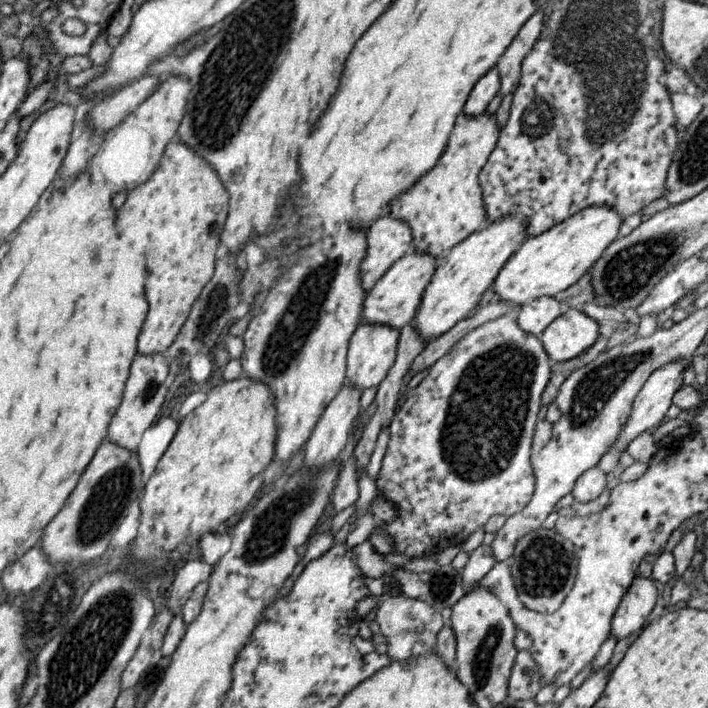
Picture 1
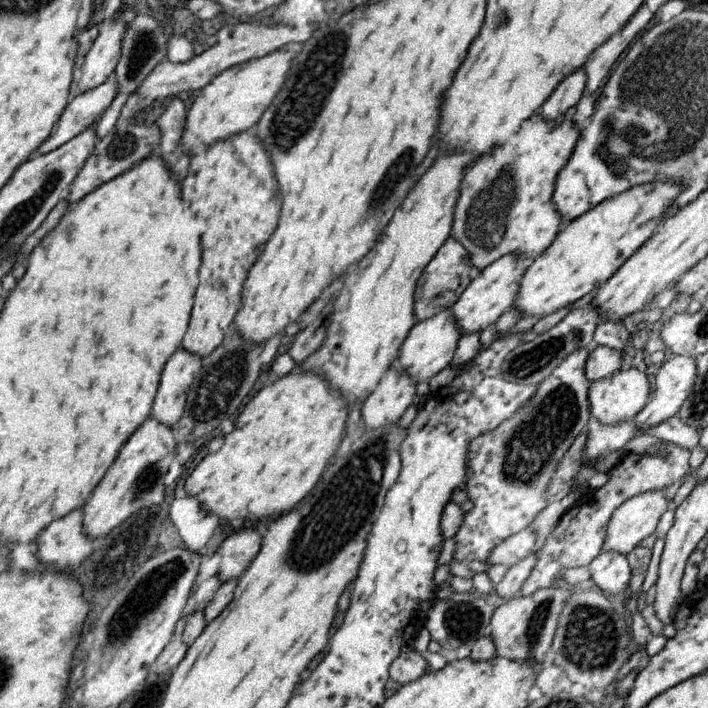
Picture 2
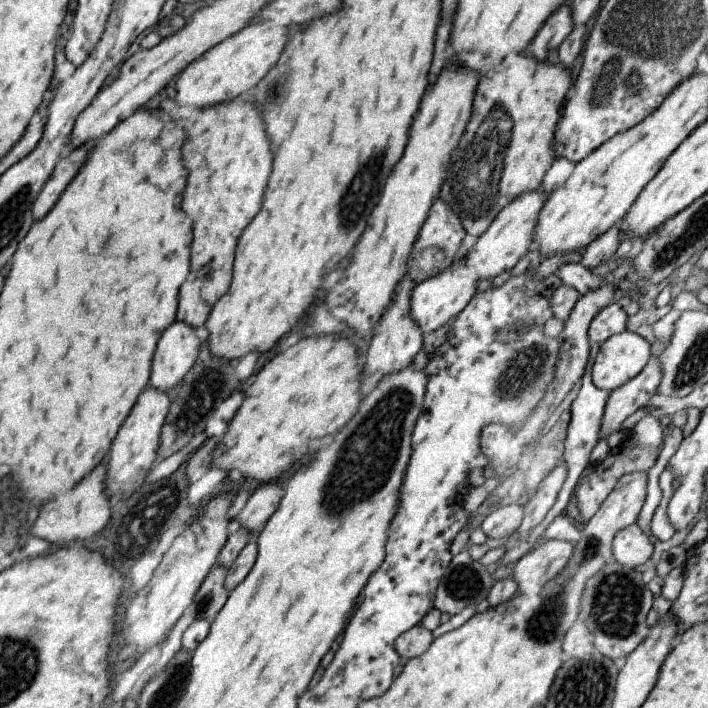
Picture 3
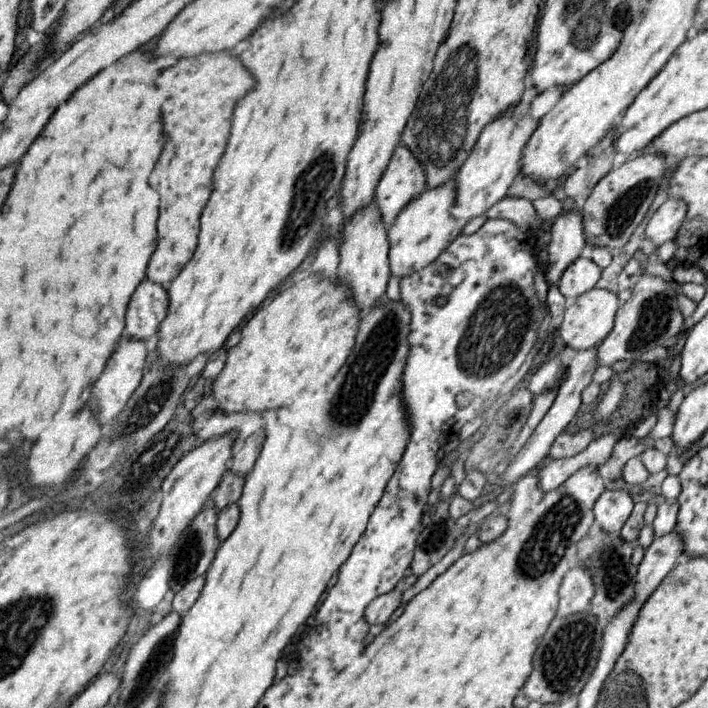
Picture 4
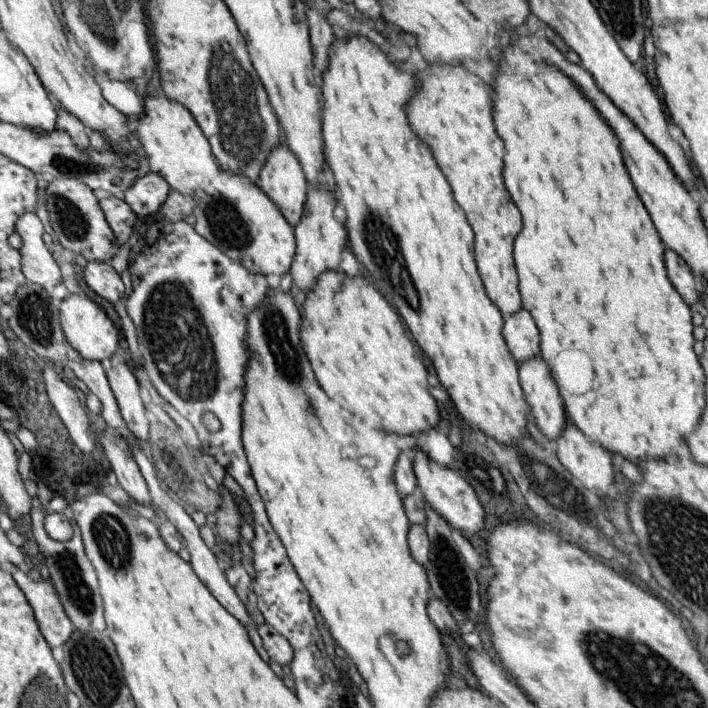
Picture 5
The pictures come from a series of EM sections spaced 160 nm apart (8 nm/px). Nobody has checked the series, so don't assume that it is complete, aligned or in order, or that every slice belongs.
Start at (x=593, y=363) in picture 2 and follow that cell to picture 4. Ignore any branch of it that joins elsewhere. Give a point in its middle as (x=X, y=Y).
(x=581, y=275)

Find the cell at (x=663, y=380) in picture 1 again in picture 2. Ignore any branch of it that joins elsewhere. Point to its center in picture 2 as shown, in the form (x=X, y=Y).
(x=637, y=517)

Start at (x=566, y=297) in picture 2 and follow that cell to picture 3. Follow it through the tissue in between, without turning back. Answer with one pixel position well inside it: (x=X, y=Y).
(x=601, y=188)

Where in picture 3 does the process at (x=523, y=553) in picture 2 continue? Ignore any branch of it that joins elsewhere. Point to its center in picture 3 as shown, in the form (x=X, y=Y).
(x=499, y=524)

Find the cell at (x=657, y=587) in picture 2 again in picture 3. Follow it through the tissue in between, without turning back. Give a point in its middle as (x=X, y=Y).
(x=695, y=454)

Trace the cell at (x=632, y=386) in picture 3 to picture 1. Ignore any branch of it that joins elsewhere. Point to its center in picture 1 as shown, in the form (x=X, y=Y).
(x=688, y=273)

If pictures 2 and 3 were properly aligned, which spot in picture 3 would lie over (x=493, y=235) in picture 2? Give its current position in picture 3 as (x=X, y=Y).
(x=477, y=205)

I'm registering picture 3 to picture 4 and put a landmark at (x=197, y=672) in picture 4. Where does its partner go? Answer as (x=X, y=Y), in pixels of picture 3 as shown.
(x=214, y=699)

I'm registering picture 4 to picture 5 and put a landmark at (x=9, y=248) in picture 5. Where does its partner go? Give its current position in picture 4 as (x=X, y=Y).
(x=672, y=251)

